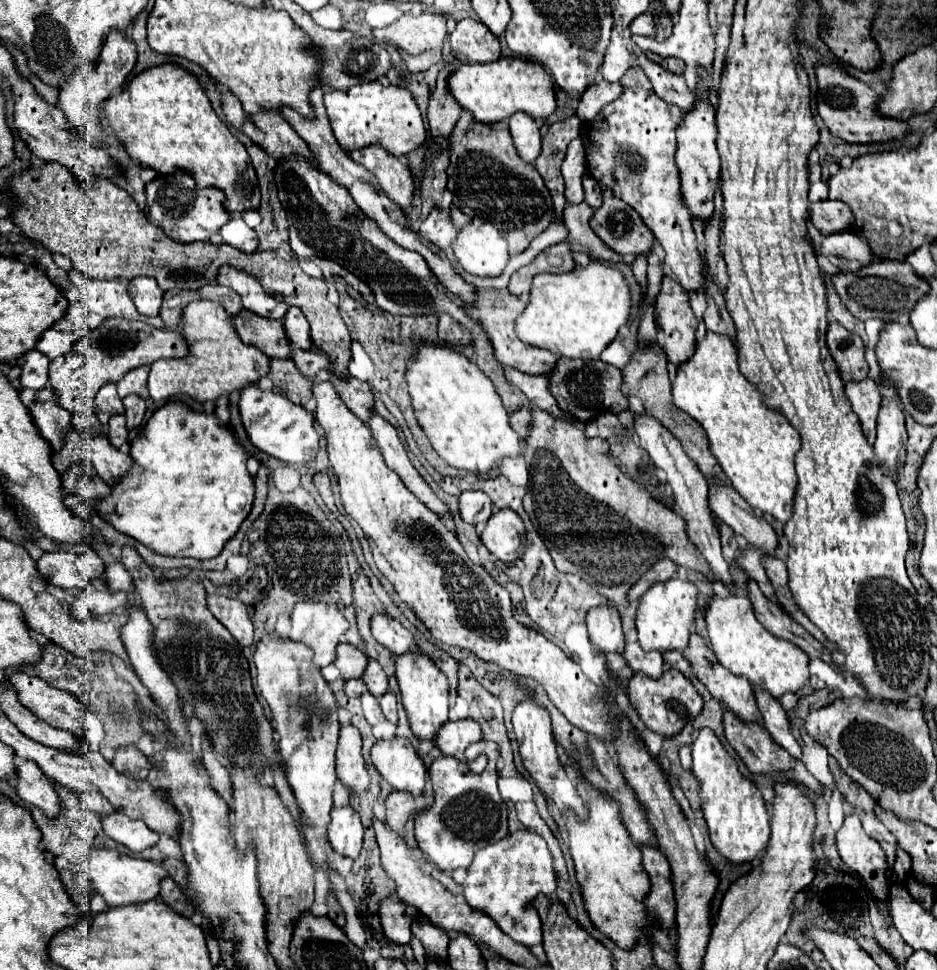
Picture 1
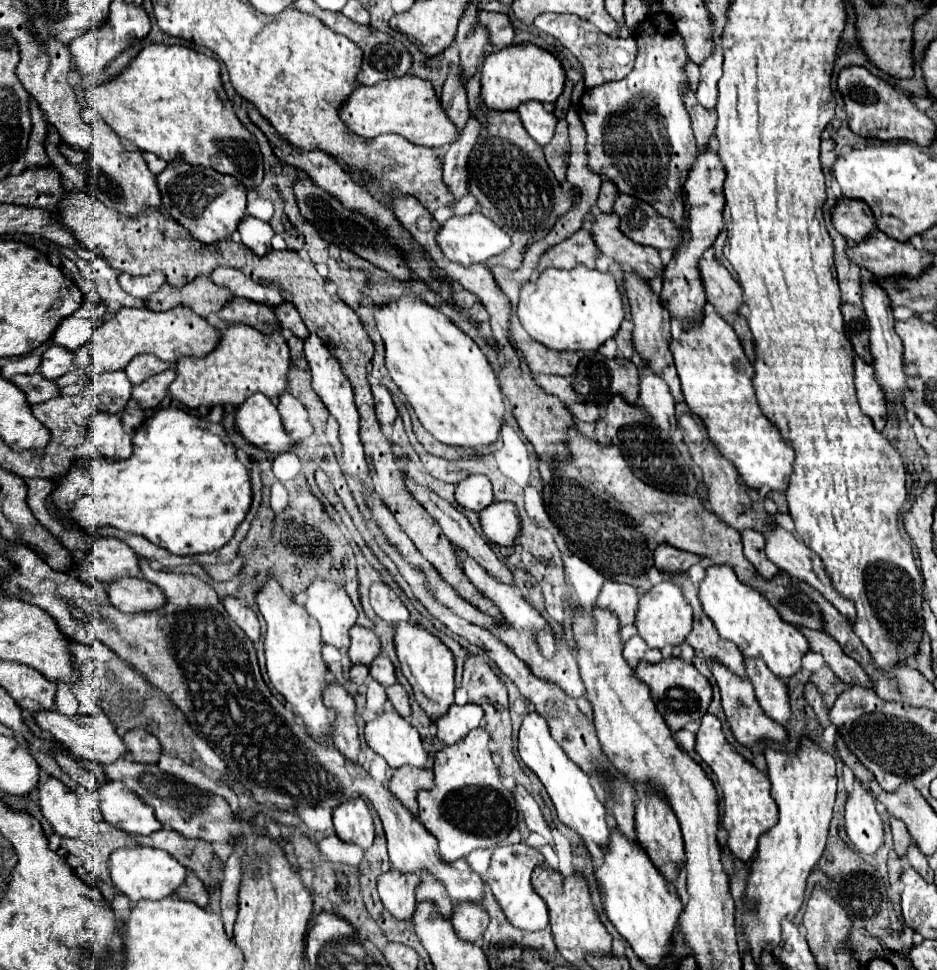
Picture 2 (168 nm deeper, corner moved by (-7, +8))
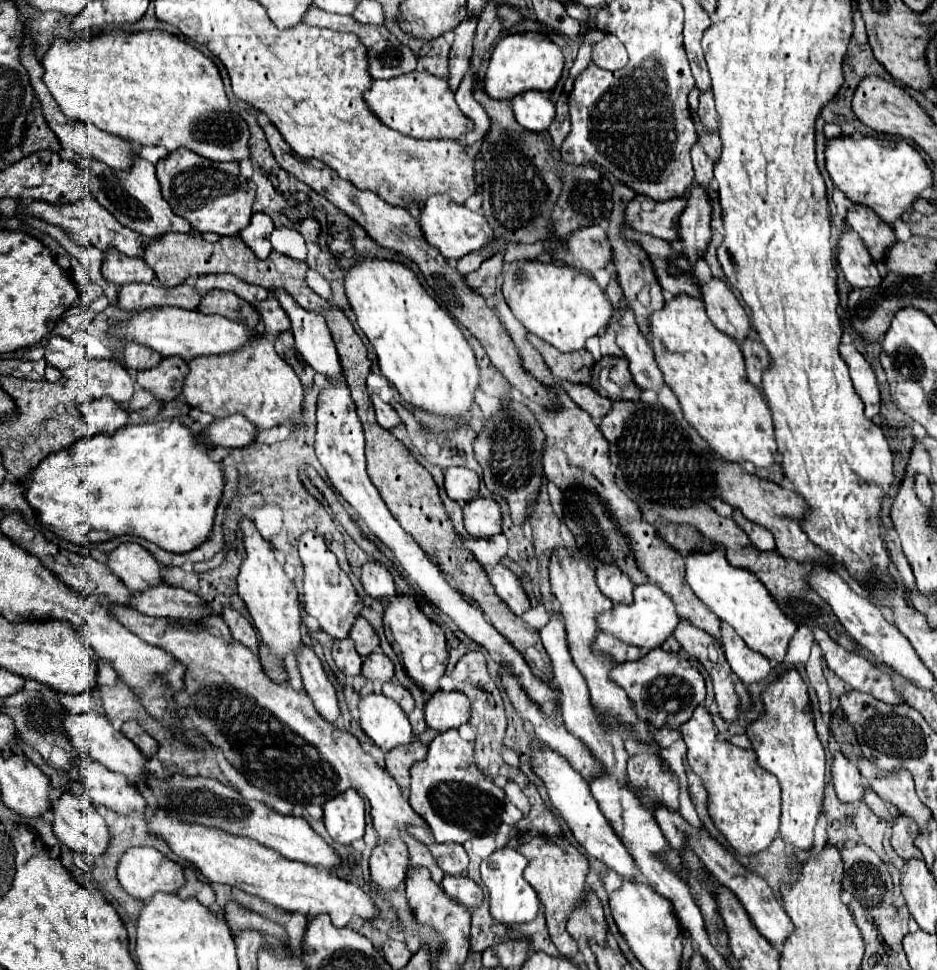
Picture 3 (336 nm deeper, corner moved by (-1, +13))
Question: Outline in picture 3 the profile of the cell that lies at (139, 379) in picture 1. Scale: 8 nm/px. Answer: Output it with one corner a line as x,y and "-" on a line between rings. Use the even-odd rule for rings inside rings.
128,341
124,347
124,365
128,369
134,371
142,371
142,369
152,369
162,361
162,355
158,355
154,349
144,347
140,343
132,343

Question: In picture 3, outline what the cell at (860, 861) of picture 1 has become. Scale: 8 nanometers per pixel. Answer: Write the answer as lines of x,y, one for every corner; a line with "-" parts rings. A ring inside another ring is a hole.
840,751
834,753
832,783
838,797
846,803
858,803
864,797
864,781
858,767
848,761

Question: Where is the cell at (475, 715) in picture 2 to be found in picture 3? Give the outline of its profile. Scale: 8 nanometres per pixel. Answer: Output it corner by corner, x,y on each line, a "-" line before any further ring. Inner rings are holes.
436,691
428,701
424,709
424,717
428,727
436,731
446,729
458,729
462,723
468,723
470,719
470,701
466,695
452,691

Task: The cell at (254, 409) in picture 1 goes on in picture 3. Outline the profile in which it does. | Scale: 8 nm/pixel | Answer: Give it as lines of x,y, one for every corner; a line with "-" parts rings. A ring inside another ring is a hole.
242,415
216,419
204,427
198,437
194,437
194,433
190,433
190,429
178,419
126,425
112,435
92,435
72,443
64,451
48,455
38,467
32,469
24,497
34,509
40,525
70,543
104,543
120,535
136,535
160,545
170,553
186,553
208,539
210,525
224,489
220,463
208,457
206,447
242,449
248,447
254,437
256,431
250,427
250,423
246,423
246,419
242,419

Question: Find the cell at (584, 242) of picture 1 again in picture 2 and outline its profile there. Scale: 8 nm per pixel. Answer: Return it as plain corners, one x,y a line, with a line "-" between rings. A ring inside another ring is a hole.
600,212
594,218
596,220
592,222
590,234
604,256
614,258
622,266
630,266
630,268
638,270
644,276
644,280
648,280
648,282
658,278
662,260
654,248
644,248
640,244
632,244
632,240
628,240
620,232
620,228
618,228
620,220
616,220
616,214

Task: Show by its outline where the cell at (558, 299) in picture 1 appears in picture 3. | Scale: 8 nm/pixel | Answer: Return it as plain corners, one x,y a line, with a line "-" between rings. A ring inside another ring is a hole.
512,261
502,271
500,289
502,289
502,295
504,295
510,311
526,327
526,331
538,335
540,339
554,345
562,353
584,349
586,339
598,335
598,331
602,327
606,327
612,317
612,305
610,305
606,293
598,287
598,283
592,277
588,277
586,273
580,273
578,269
568,267
568,265
542,263
542,261

